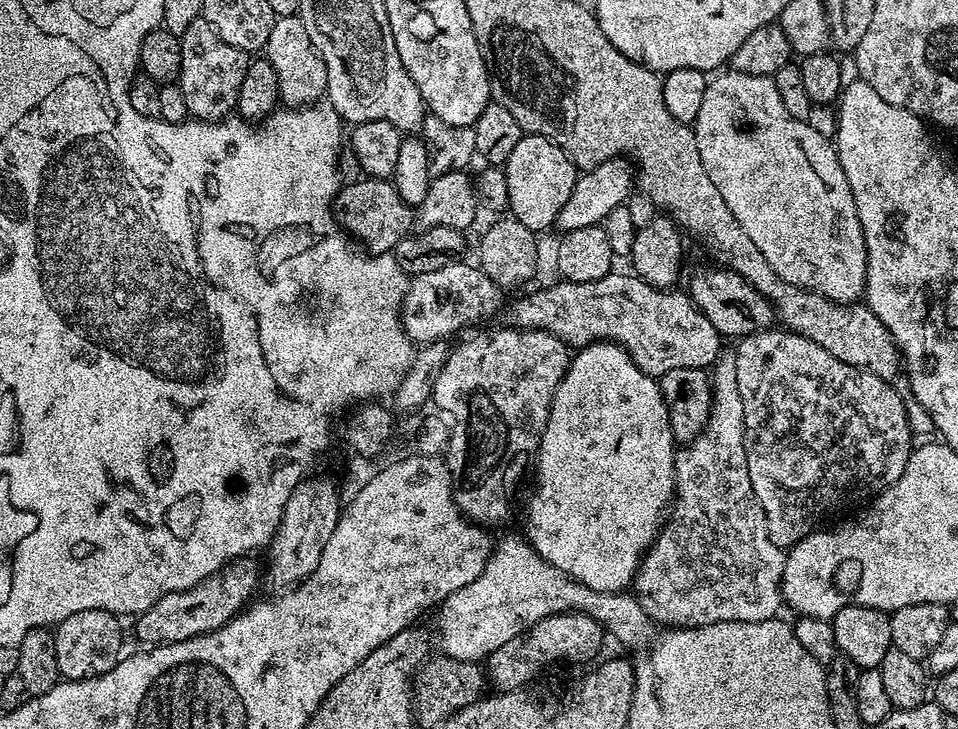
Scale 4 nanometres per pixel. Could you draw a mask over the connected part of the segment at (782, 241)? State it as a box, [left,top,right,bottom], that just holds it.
[694,70,868,304]

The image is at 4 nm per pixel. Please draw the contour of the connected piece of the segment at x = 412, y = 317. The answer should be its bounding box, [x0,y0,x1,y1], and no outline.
[400,262,502,346]

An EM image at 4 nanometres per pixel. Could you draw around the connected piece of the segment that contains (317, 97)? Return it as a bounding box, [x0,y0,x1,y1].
[262,14,328,108]

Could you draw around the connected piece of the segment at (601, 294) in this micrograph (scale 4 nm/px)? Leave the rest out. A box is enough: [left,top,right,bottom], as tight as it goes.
[502,270,722,378]

